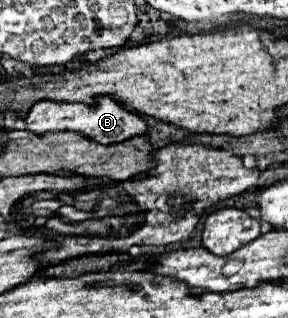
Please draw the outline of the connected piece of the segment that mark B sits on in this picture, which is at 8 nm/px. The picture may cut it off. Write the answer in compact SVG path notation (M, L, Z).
M98 97L94 105L86 103L56 103L54 109L30 109L30 113L24 117L26 129L32 133L48 133L48 131L76 131L86 135L88 139L96 143L120 143L126 141L128 137L134 135L144 135L146 133L146 123L138 113L132 113L124 109L118 101L112 97Z

